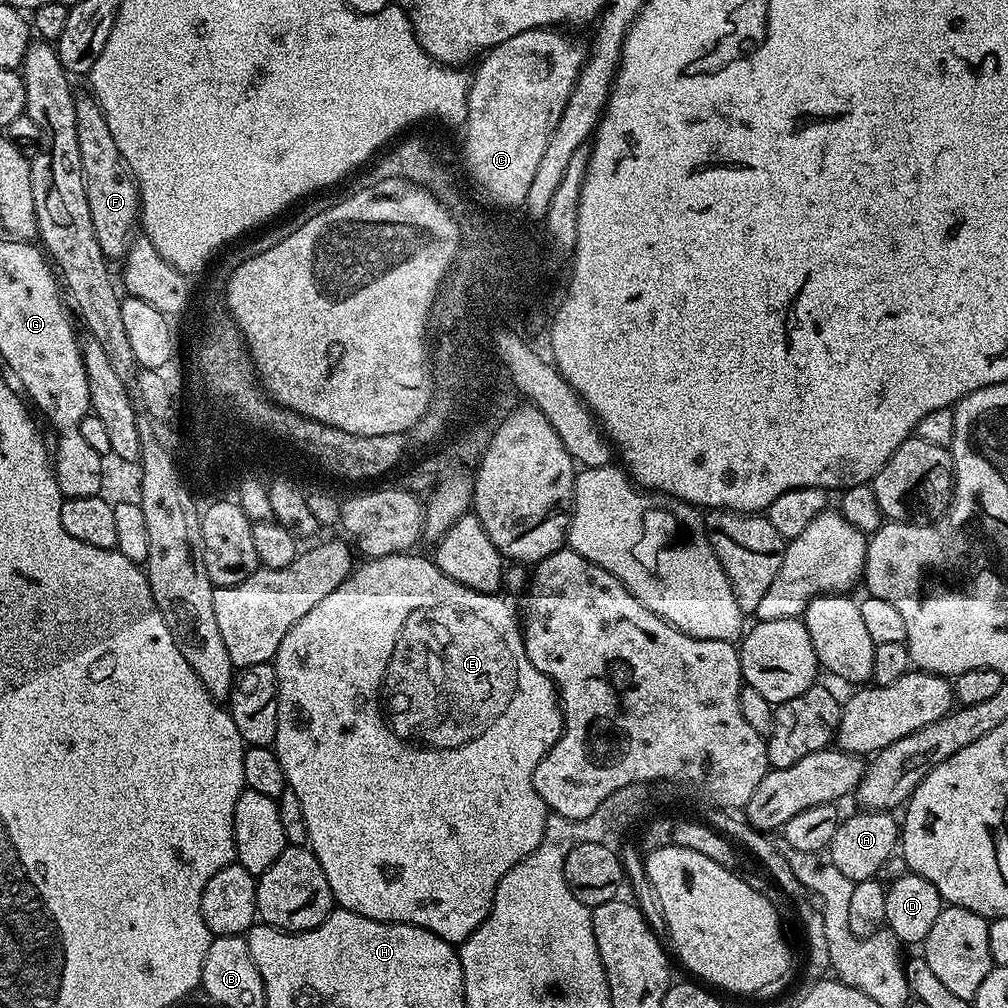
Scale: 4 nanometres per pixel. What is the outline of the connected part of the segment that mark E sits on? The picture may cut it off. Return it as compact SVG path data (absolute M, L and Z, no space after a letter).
M416 554L378 556L369 559L361 568L359 565L352 575L342 582L342 586L338 586L338 590L334 590L334 594L326 594L326 598L322 598L322 602L318 602L318 606L314 606L314 610L310 610L310 614L306 614L306 618L298 618L298 622L294 622L294 626L290 626L286 638L282 638L282 646L278 646L274 657L276 677L278 678L278 734L274 751L276 757L282 762L282 770L288 779L288 787L294 790L294 794L298 794L298 802L302 806L302 814L308 831L307 843L310 845L312 853L318 858L322 870L326 870L326 878L330 882L333 901L339 907L345 908L347 912L356 912L359 916L365 916L378 922L417 924L420 928L430 930L435 936L445 940L447 944L459 946L466 938L470 938L470 934L474 934L474 930L478 930L478 926L487 918L488 911L492 909L492 899L500 879L515 864L522 862L522 858L530 855L542 842L546 818L550 812L545 808L544 800L538 794L538 790L534 790L534 770L538 770L538 762L542 762L544 755L553 748L556 739L563 732L564 714L558 699L556 685L552 683L549 676L536 669L534 662L530 662L530 658L526 654L524 633L521 621L518 619L517 605L515 608L510 601L503 600L503 595L500 594L470 590L466 586L454 582L454 578L442 574L439 566L429 557L427 560L424 556L412 555Z

